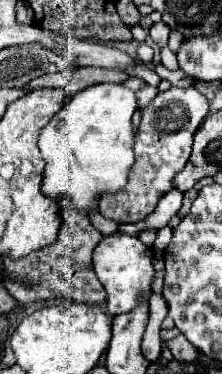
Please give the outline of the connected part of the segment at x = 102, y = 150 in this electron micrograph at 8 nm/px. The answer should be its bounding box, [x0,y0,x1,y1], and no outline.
[38,83,138,211]

